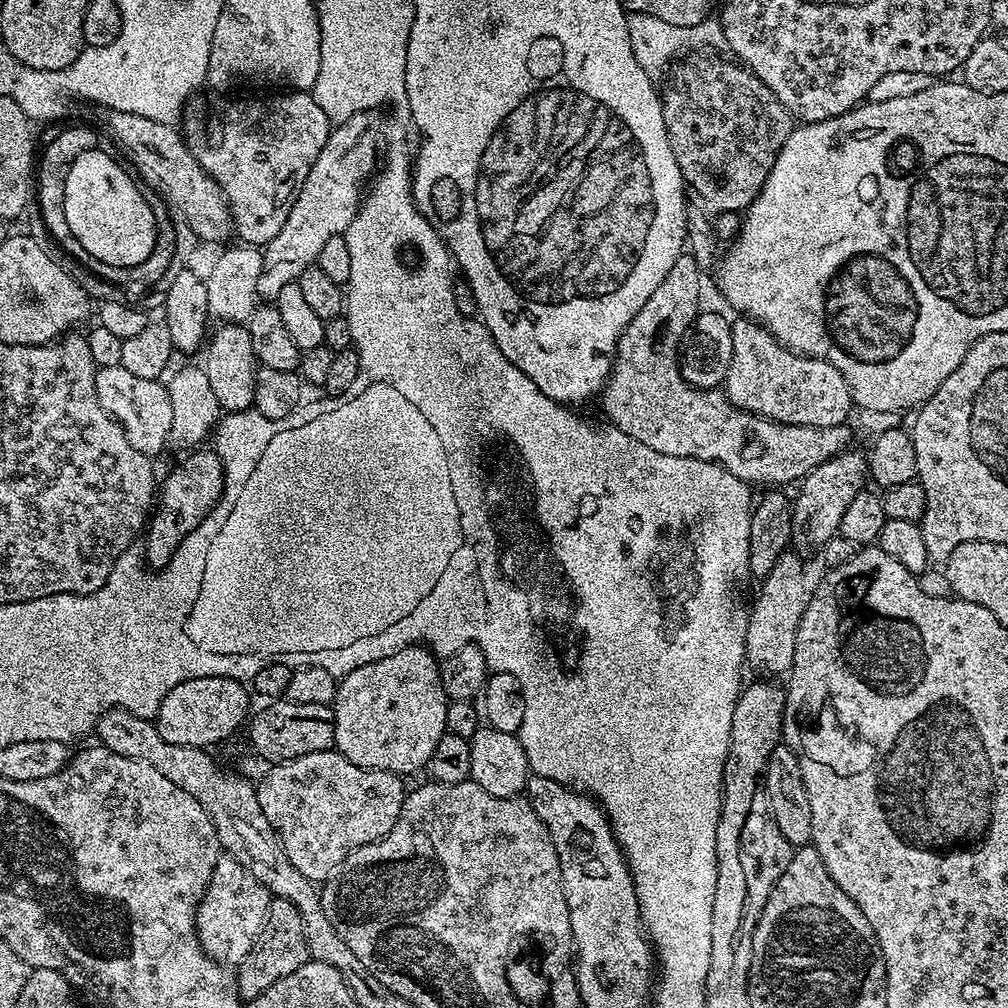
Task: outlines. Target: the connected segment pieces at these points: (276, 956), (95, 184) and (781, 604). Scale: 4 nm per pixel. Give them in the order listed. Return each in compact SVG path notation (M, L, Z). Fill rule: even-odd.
M289 900L268 901L268 916L264 919L262 930L246 958L235 969L236 988L240 991L241 1001L247 1002L258 998L262 990L270 990L278 978L286 978L286 974L294 974L298 966L307 964L310 957L306 946L304 923L296 907Z
M97 146L78 154L78 158L74 158L74 166L70 166L70 174L66 174L66 202L64 203L66 222L70 222L70 230L74 230L74 238L78 238L80 245L86 250L90 250L90 254L94 254L94 258L98 258L98 262L106 262L106 266L138 266L142 262L146 262L146 258L150 258L156 245L156 213L153 205L151 203L148 205L147 198L140 193L141 185L134 179L133 173L129 169L128 173L110 153L103 152L102 148Z
M796 553L780 556L770 574L759 581L760 593L750 604L748 629L744 643L747 667L753 668L760 678L780 678L792 671L794 642L798 634L798 622L802 622L804 607L808 605L809 589L804 589L803 559ZM780 676L780 677L776 677Z

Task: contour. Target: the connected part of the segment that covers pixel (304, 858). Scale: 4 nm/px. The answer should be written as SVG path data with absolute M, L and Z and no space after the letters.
M335 750L306 754L302 758L273 764L267 770L269 772L256 784L258 806L262 806L262 814L276 833L286 858L290 858L293 866L313 882L323 882L335 876L351 852L390 834L394 822L398 822L406 795L406 787L400 781L403 779L397 773L363 768Z

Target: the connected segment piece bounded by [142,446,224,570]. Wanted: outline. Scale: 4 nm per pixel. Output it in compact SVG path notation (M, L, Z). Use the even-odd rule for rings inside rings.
M206 447L189 451L185 455L188 457L180 460L159 485L158 499L143 537L144 544L142 540L142 555L149 569L163 570L168 567L168 560L176 552L176 547L196 529L200 521L205 520L224 492L224 467L218 454L211 447Z

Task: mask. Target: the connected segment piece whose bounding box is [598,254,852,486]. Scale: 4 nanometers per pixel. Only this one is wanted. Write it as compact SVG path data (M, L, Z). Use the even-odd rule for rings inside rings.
M681 254L670 266L670 274L662 278L662 283L654 294L634 314L634 318L626 326L626 330L618 338L614 353L612 373L604 381L598 401L608 415L607 423L617 428L622 434L634 438L634 442L642 442L642 446L650 446L650 450L658 450L658 454L674 454L674 458L698 458L710 464L720 464L734 478L743 480L749 486L795 485L821 466L828 459L834 458L849 447L852 432L847 423L829 428L814 426L794 426L793 424L775 424L761 416L754 416L735 408L728 401L723 391L714 388L695 388L682 378L680 373L680 339L682 334L694 322L700 304L700 277L702 271L695 264L692 255Z

